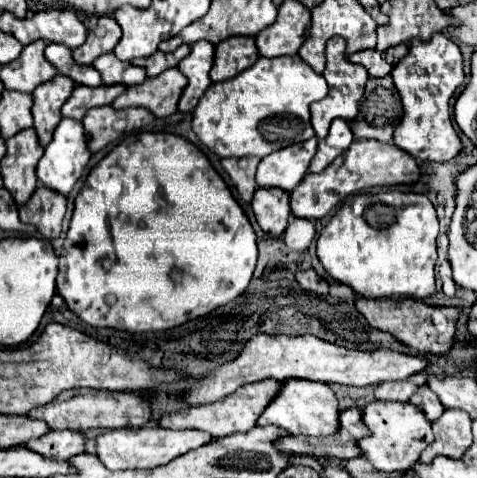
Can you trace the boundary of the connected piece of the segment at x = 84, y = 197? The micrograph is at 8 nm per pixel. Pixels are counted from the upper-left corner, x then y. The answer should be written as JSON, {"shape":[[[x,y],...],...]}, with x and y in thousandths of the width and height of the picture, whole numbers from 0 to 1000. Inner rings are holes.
{"shape":[[[294,276],[294,280],[264,285],[256,293],[256,301],[239,305],[235,318],[189,356],[189,364],[172,389],[172,402],[159,410],[147,481],[138,490],[138,502],[134,502],[134,515],[126,527],[126,565],[122,565],[117,598],[122,598],[122,615],[138,628],[143,644],[155,657],[164,657],[176,674],[184,674],[189,682],[231,682],[231,686],[247,686],[247,690],[273,690],[273,695],[331,695],[331,690],[352,690],[352,686],[377,682],[403,665],[428,661],[428,657],[444,653],[449,644],[478,636],[495,619],[503,619],[528,586],[532,556],[537,556],[537,531],[541,531],[537,527],[537,485],[532,485],[528,469],[520,464],[520,452],[512,448],[503,427],[491,418],[478,385],[444,351],[432,322],[415,305],[407,305],[403,297],[394,297],[377,285]],[[222,544],[235,548],[231,561],[218,556]],[[365,561],[373,561],[382,569],[382,582],[373,590],[365,590],[356,582],[356,569]]]}

